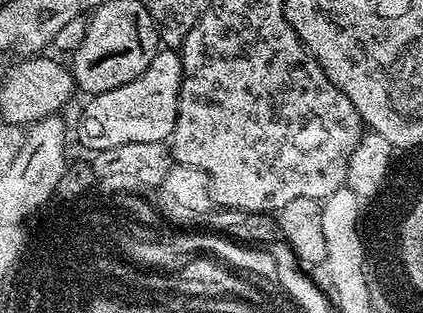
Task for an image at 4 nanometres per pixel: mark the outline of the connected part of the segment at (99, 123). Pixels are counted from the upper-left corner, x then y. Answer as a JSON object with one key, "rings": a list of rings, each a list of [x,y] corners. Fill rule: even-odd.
{"rings":[[[150,66],[142,76],[122,84],[122,88],[110,88],[110,92],[93,94],[87,99],[80,114],[80,142],[88,152],[114,148],[118,144],[142,144],[143,142],[163,142],[171,139],[172,129],[178,112],[178,96],[182,84],[182,66]]]}

